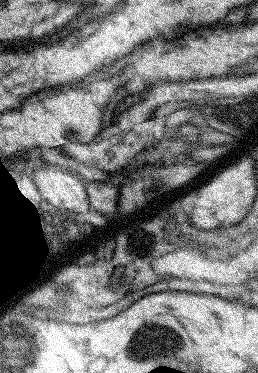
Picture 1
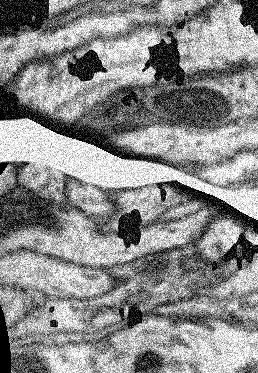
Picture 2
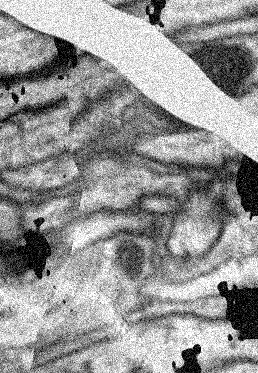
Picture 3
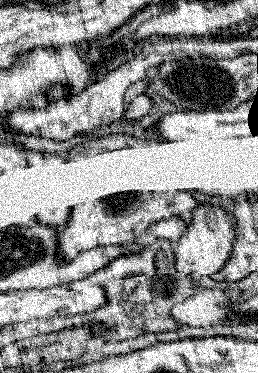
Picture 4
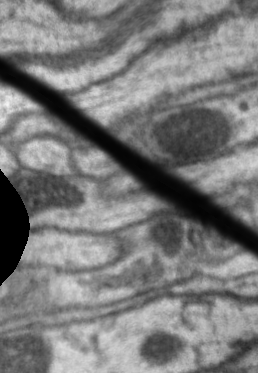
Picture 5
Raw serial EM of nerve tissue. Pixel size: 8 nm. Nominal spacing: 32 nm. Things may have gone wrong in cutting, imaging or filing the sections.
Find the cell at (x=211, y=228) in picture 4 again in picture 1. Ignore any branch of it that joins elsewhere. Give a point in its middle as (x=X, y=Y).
(x=230, y=193)

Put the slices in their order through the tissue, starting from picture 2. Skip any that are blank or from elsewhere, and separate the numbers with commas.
2, 5, 3, 1, 4

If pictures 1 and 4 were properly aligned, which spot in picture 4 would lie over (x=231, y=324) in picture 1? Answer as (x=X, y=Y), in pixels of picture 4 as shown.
(x=232, y=357)

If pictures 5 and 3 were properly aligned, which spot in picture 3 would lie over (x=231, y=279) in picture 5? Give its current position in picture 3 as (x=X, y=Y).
(x=194, y=300)

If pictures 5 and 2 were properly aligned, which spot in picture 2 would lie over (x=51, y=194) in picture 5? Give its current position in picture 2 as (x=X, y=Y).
(x=34, y=215)

